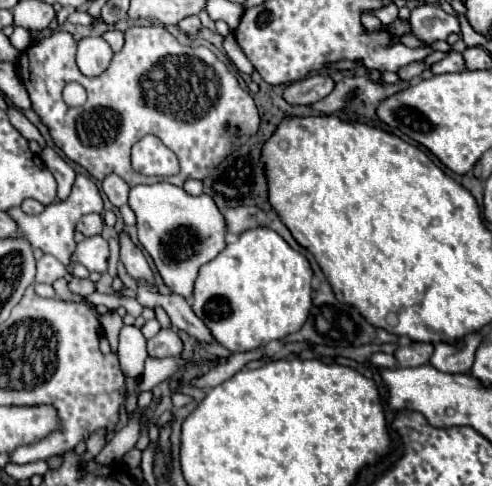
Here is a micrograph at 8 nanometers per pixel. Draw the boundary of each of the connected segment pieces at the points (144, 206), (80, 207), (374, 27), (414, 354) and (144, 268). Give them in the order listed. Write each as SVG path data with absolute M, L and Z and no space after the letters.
M159 182L151 186L133 186L127 204L137 216L139 242L151 254L169 290L183 298L191 298L199 266L211 262L225 246L225 218L215 202L211 202L211 196L191 196L183 188Z
M77 174L75 184L73 184L73 192L71 192L71 196L69 196L65 202L45 206L45 210L43 210L41 214L25 214L21 208L9 208L9 210L7 210L7 214L17 222L19 230L23 232L23 236L25 236L35 248L41 248L45 254L55 256L55 258L61 260L65 266L67 266L67 262L69 262L69 256L71 256L73 250L75 250L75 244L73 244L75 224L79 222L81 216L91 214L91 212L97 212L97 214L103 212L103 200L101 200L101 194L99 194L97 186L93 184L93 180L87 178L87 176L83 176L83 174Z
M363 14L363 16L361 16L361 24L365 26L367 32L381 32L381 30L383 30L383 24L381 24L379 18L375 18L373 14Z
M413 342L407 346L399 346L395 350L399 366L423 366L429 362L431 354L433 354L433 344L423 344L423 342Z
M119 232L117 234L119 246L121 246L121 262L125 264L129 276L133 276L135 280L147 280L153 282L153 272L143 256L143 252L131 242L127 232Z

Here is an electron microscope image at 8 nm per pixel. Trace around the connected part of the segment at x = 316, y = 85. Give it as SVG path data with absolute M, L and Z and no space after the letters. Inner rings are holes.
M319 72L319 74L313 74L309 78L303 78L299 82L289 84L283 92L283 98L287 104L293 104L293 106L297 106L297 104L311 106L317 100L325 98L333 90L333 86L335 86L333 78L325 72Z

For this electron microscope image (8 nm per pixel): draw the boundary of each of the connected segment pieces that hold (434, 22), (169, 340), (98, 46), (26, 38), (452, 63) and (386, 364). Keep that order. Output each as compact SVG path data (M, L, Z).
M423 4L415 8L409 22L411 32L425 44L431 44L435 40L447 40L449 34L461 30L457 16L443 12L439 6L433 4Z
M161 328L157 332L157 336L153 336L153 340L147 342L147 352L153 358L175 356L175 354L181 354L181 350L183 350L183 344L181 344L181 338L177 336L177 332L165 330L165 328Z
M87 36L77 42L77 66L85 76L99 76L113 58L111 46L103 38Z
M15 26L9 40L11 44L21 52L30 45L30 34L23 27Z
M447 52L443 60L435 62L431 66L431 72L433 74L447 74L447 72L465 72L465 66L463 66L463 58L461 54L457 52Z
M382 352L373 354L369 362L379 368L393 368L396 363L392 355Z

